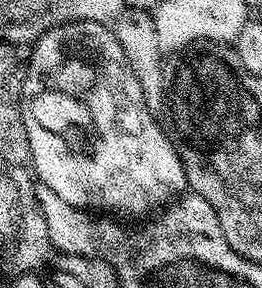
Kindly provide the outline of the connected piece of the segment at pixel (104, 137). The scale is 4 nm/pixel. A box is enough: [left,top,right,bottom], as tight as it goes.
[22,22,187,215]

